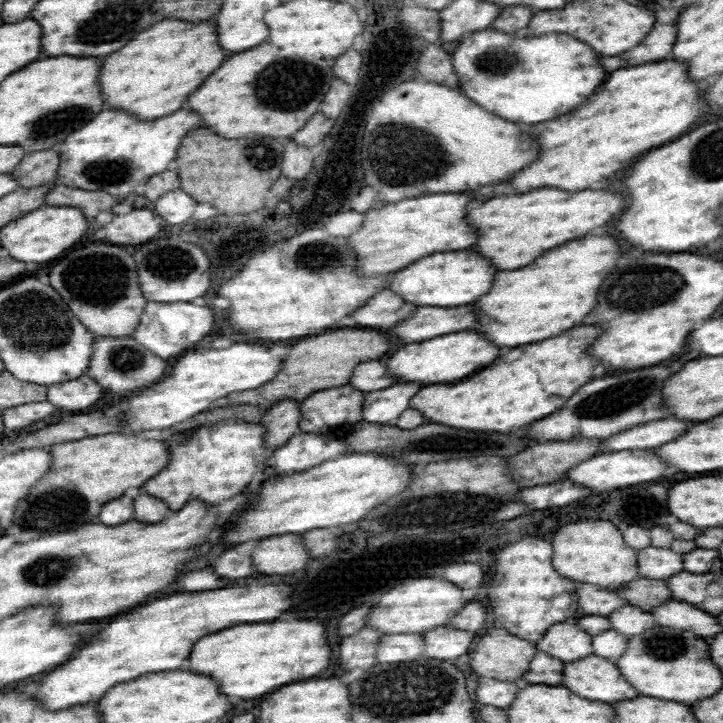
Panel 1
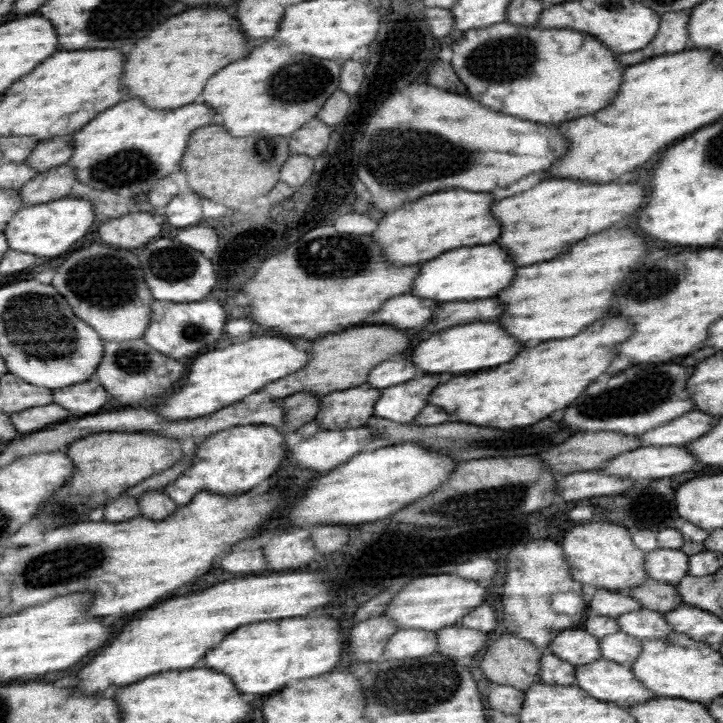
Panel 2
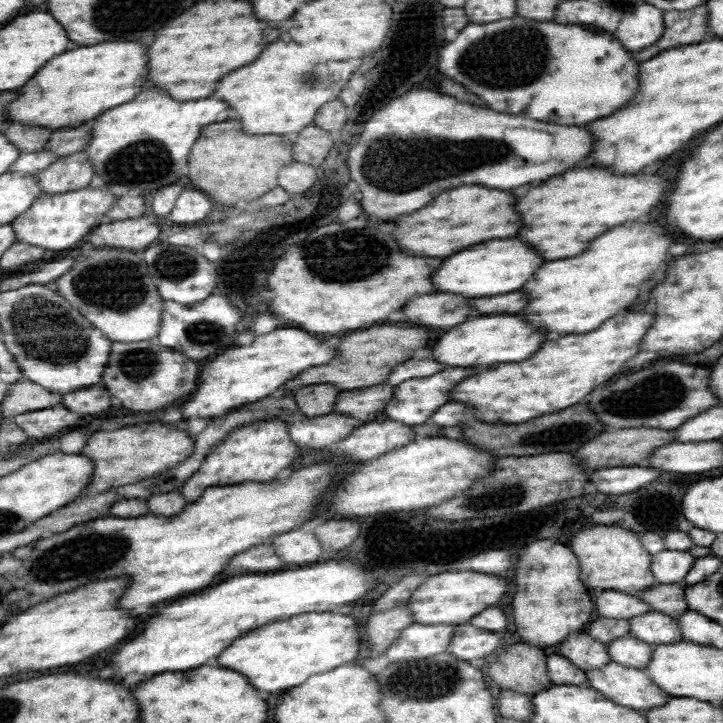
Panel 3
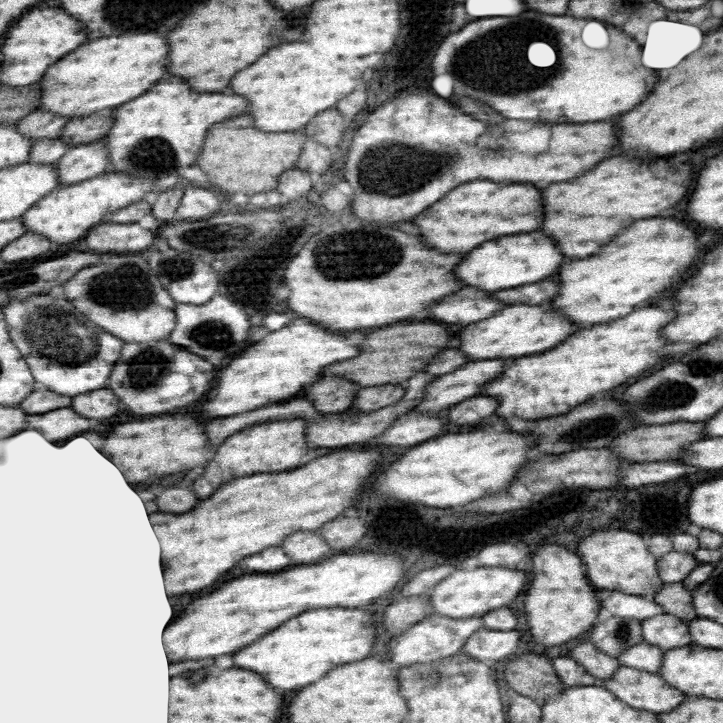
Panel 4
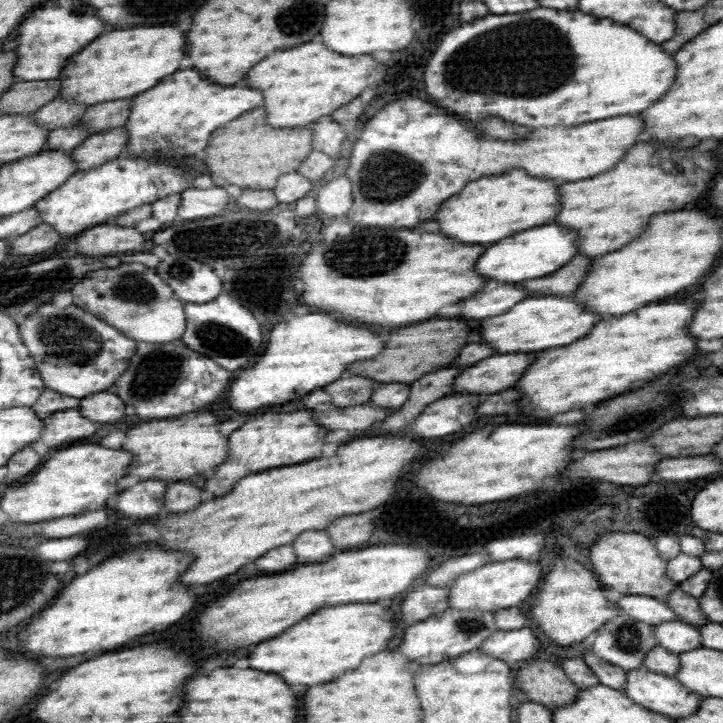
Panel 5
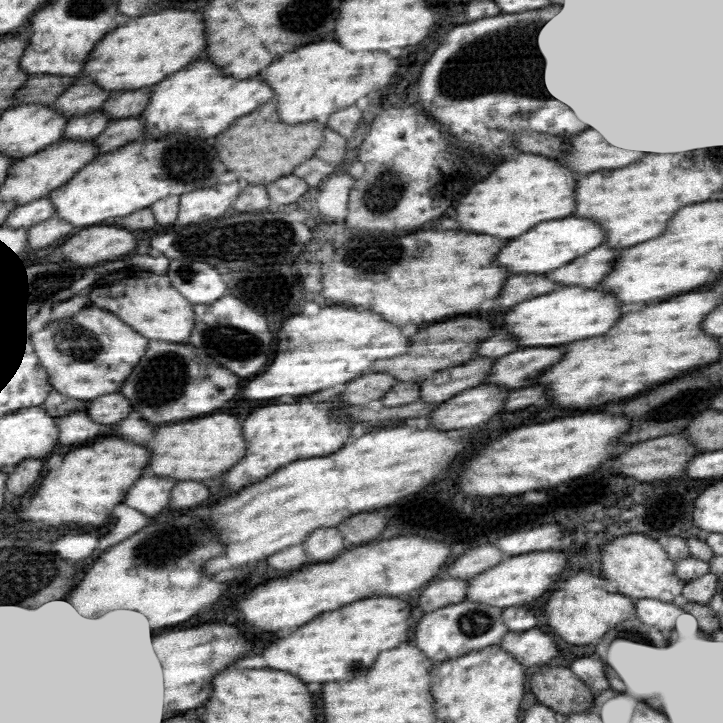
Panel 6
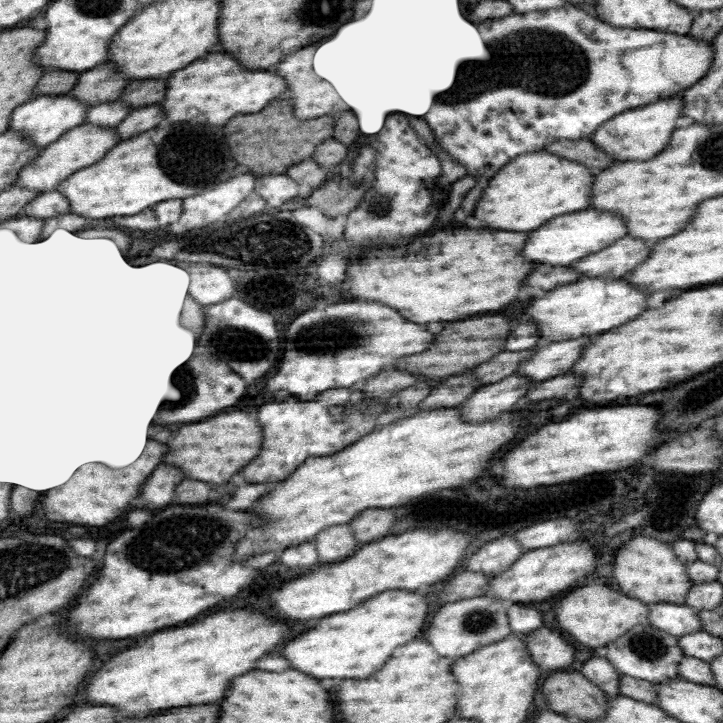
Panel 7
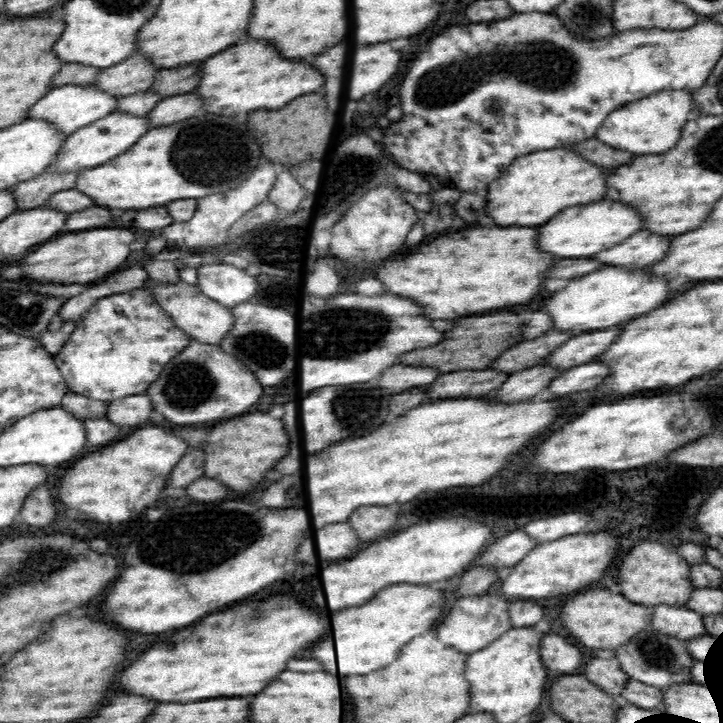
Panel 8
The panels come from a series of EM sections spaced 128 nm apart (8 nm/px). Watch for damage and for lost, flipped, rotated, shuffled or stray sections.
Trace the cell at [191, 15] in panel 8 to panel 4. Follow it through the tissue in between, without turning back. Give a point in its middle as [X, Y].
[106, 73]

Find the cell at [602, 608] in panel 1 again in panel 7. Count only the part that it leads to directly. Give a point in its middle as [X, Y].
[678, 620]

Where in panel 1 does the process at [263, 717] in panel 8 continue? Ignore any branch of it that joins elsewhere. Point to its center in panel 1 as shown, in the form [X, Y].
[156, 712]

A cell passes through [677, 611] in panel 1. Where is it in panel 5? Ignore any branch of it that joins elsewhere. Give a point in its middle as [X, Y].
[714, 636]

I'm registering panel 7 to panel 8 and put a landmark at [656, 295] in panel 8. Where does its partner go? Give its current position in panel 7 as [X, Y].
[660, 295]

